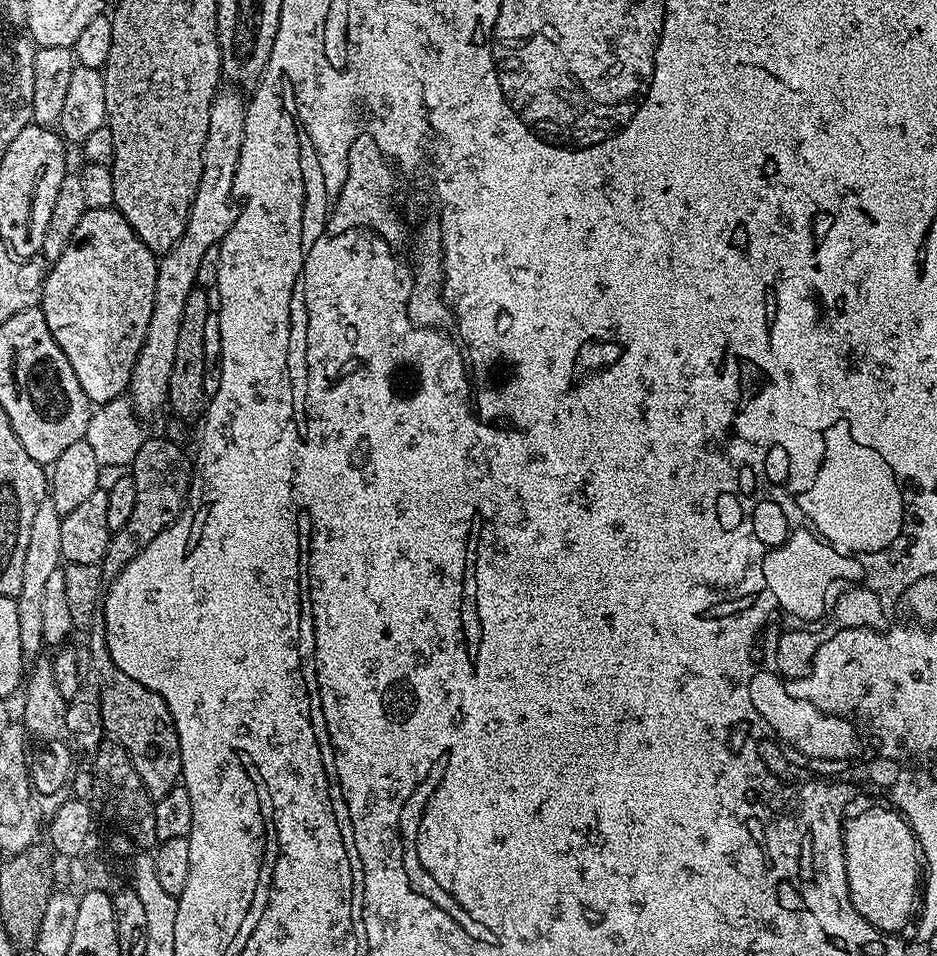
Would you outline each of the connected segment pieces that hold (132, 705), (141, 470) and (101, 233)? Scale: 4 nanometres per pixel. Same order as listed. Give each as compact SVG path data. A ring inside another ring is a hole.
M103 611L94 614L94 626L87 628L86 636L88 636L88 652L92 655L92 664L100 675L98 687L104 731L111 739L122 745L126 754L130 754L130 762L134 762L134 770L138 770L138 778L142 778L153 801L161 800L182 780L180 775L182 750L178 746L178 730L174 726L174 718L166 702L158 694L154 694L154 690L142 686L142 682L134 682L130 674L122 674L122 670L114 666L106 642Z
M149 435L142 442L138 454L134 454L130 465L130 474L134 478L134 510L130 522L122 530L113 532L106 546L100 569L105 578L114 578L134 559L162 530L180 517L180 512L188 502L188 488L192 484L193 461L172 440L163 440L160 436Z
M115 207L90 208L86 214L82 214L82 222L78 222L78 227L74 229L74 234L70 238L66 250L62 250L60 259L51 261L50 267L47 269L44 278L44 293L38 306L44 312L46 326L50 326L50 334L54 338L54 342L58 342L62 354L66 354L66 362L70 362L70 366L74 370L74 375L78 377L78 383L82 385L86 398L93 405L99 406L111 400L119 400L129 391L136 359L146 342L146 330L150 326L150 314L154 314L157 263L157 253L151 252L146 246L146 242L142 242L142 238L138 238L138 234L134 234L130 222L126 222L126 218L116 211Z

